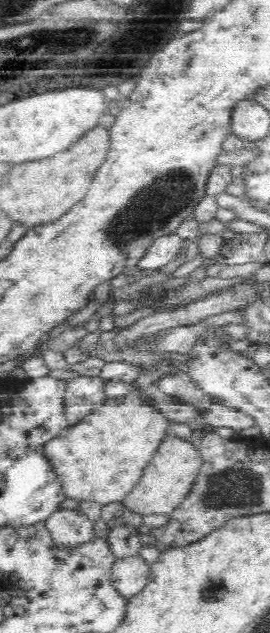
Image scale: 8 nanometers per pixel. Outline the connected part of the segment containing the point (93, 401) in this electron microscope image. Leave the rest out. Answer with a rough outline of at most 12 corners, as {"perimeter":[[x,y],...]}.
{"perimeter":[[98,376],[67,382],[64,412],[69,426],[79,424],[108,402]]}

